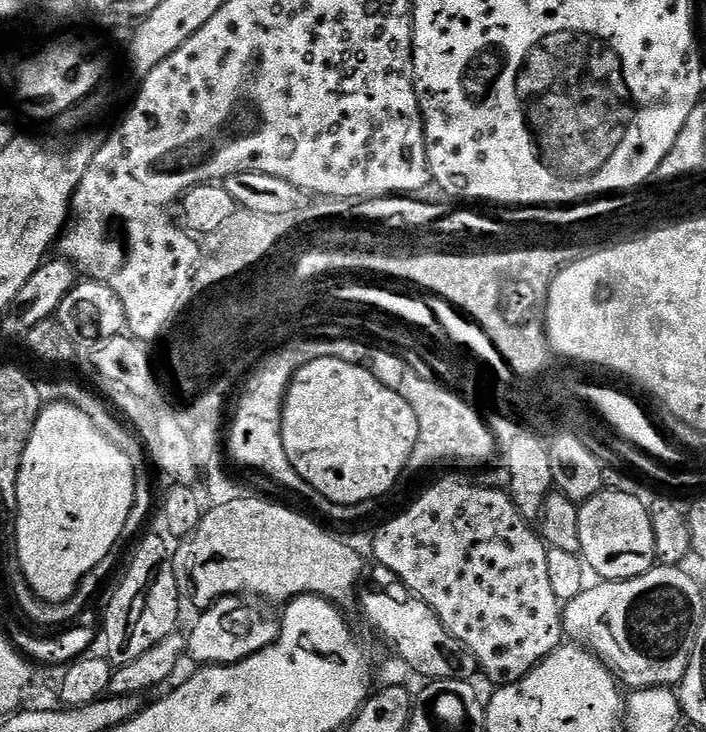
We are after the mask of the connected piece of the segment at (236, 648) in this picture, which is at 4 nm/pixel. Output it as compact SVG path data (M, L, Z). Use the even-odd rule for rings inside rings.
M239 595L221 596L209 608L203 609L200 616L186 632L186 656L196 666L227 666L249 660L256 652L262 652L275 644L280 634L279 623L271 620L264 612L252 613L248 609L247 599Z

